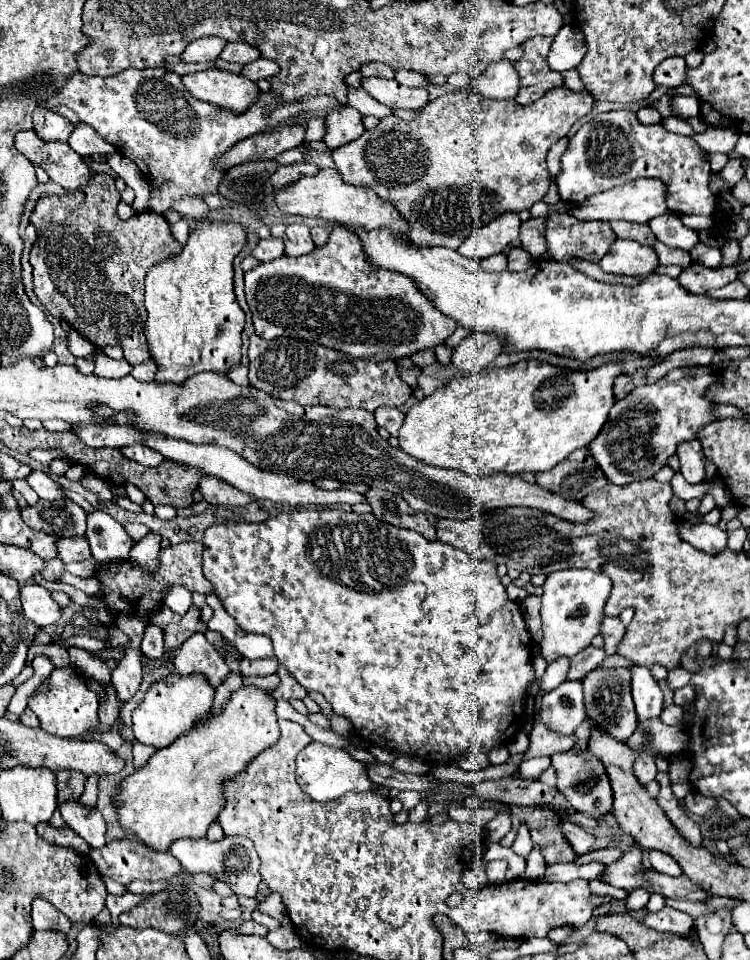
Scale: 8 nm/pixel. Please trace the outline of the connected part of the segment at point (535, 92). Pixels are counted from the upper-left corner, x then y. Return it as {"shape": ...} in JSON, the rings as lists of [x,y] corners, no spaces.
{"shape":[[[536,36],[522,44],[522,58],[512,62],[514,70],[520,76],[520,90],[516,94],[518,104],[532,104],[542,98],[548,90],[564,86],[564,76],[550,70],[548,52],[552,46],[550,36]]]}

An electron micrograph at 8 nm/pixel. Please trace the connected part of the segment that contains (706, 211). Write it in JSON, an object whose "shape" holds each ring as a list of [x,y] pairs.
{"shape":[[[616,110],[616,112],[604,112],[594,116],[590,122],[586,122],[568,142],[566,152],[562,154],[562,168],[556,176],[558,192],[562,194],[564,202],[570,204],[582,204],[594,194],[600,194],[604,190],[610,190],[614,186],[620,186],[628,180],[636,180],[638,176],[644,178],[658,178],[668,184],[668,210],[676,214],[696,214],[696,216],[708,216],[714,222],[722,220],[722,214],[726,214],[716,194],[710,190],[710,162],[704,158],[704,150],[688,136],[680,136],[674,132],[668,132],[662,124],[642,124],[632,110]]]}

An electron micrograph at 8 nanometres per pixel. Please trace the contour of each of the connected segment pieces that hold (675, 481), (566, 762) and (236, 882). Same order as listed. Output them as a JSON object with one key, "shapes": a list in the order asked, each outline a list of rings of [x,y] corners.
{"shapes":[[[[676,472],[674,478],[672,478],[672,490],[674,490],[674,494],[676,494],[678,498],[682,498],[682,500],[694,498],[694,486],[696,486],[696,484],[688,484],[688,482],[680,476],[680,472]]],[[[572,750],[560,752],[552,756],[552,766],[558,776],[558,790],[566,796],[566,800],[584,816],[588,818],[600,818],[612,810],[612,788],[608,782],[608,776],[604,774],[604,766],[592,758],[590,752],[576,756]]],[[[224,836],[218,842],[210,842],[206,838],[202,840],[180,840],[174,842],[170,846],[170,852],[178,858],[178,862],[182,864],[182,868],[188,874],[196,874],[196,872],[206,872],[222,882],[226,882],[234,894],[244,894],[254,898],[258,892],[258,884],[260,884],[260,874],[258,874],[258,866],[260,866],[260,858],[258,852],[252,844],[252,840],[244,838],[244,836]]]]}

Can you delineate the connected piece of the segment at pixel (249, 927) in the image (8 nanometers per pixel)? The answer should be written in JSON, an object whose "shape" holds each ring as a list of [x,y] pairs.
{"shape":[[[248,920],[248,922],[242,922],[240,926],[236,926],[234,932],[240,934],[240,936],[266,936],[268,934],[268,928],[256,924],[254,920]]]}

